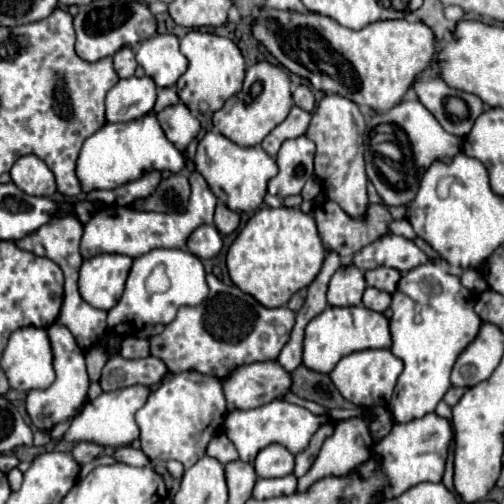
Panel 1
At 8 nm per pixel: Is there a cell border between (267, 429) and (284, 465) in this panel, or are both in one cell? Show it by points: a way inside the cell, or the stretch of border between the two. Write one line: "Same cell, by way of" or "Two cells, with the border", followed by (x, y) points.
Two cells, with the border (253, 463), (258, 452), (267, 448), (270, 444), (280, 444), (280, 446), (284, 446), (284, 448), (287, 448), (295, 455)

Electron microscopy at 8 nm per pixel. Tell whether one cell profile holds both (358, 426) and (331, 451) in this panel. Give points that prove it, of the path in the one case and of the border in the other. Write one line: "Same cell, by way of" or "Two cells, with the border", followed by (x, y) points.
Same cell, by way of (346, 441)

